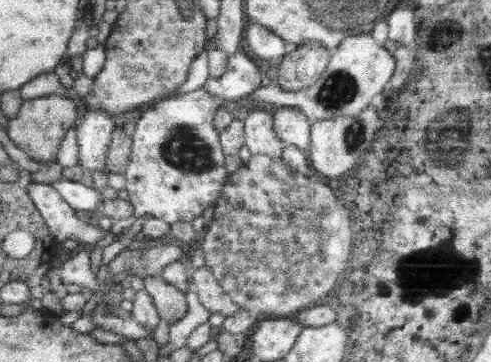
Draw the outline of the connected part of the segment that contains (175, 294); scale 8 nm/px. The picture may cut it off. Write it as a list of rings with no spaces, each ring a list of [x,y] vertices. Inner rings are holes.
[[[147,276],[147,278],[143,280],[145,286],[144,290],[152,297],[160,319],[165,319],[167,324],[172,324],[173,322],[179,321],[185,313],[187,313],[188,305],[185,293],[167,283],[160,276]]]

